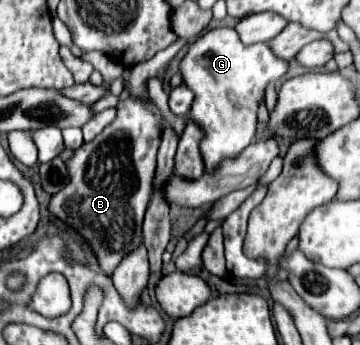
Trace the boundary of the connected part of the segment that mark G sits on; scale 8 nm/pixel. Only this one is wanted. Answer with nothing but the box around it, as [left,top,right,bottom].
[181,28,289,170]

